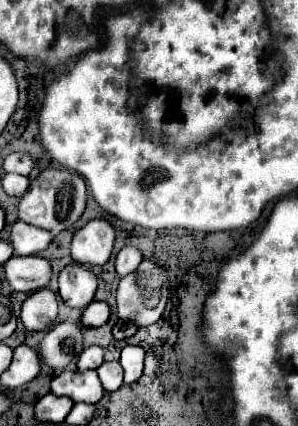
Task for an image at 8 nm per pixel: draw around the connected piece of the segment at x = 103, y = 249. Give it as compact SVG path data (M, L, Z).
M92 220L80 228L70 244L74 262L80 264L106 264L114 248L114 228L106 220Z

